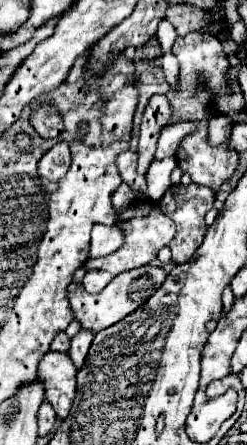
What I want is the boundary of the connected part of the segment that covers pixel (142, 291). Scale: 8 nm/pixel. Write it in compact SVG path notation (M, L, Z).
M146 264L142 268L134 268L134 270L118 274L98 294L88 294L82 288L82 284L70 284L68 286L68 300L70 300L72 312L74 312L76 320L80 320L82 328L86 328L86 330L90 330L90 332L96 334L96 332L100 332L100 330L116 324L116 322L120 322L130 312L134 312L138 306L142 306L142 302L146 302L150 298L150 294L154 294L162 286L164 280L166 280L166 270L162 266Z

